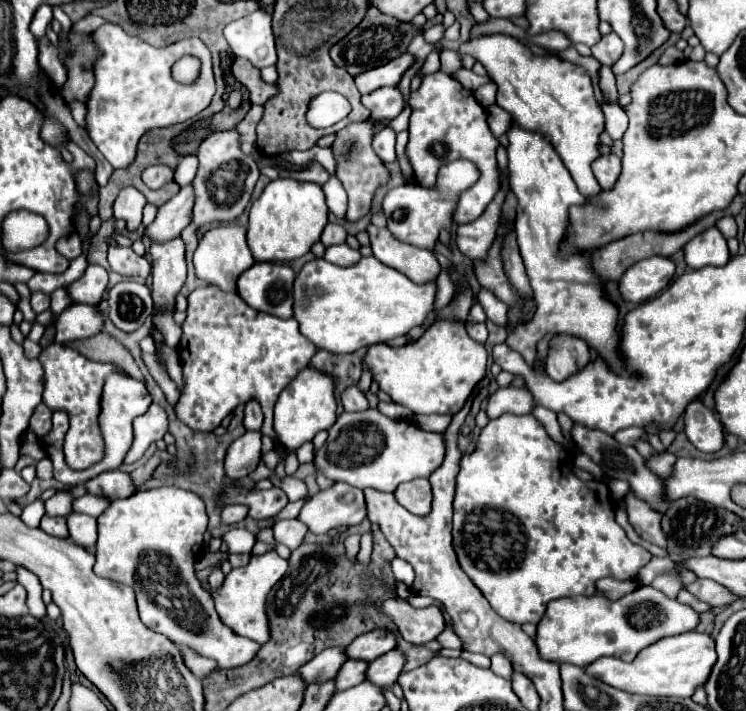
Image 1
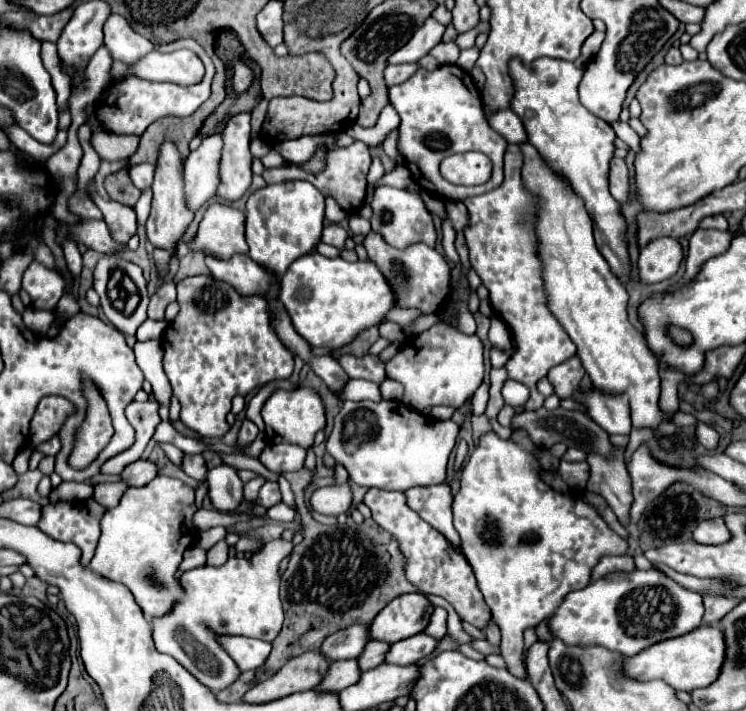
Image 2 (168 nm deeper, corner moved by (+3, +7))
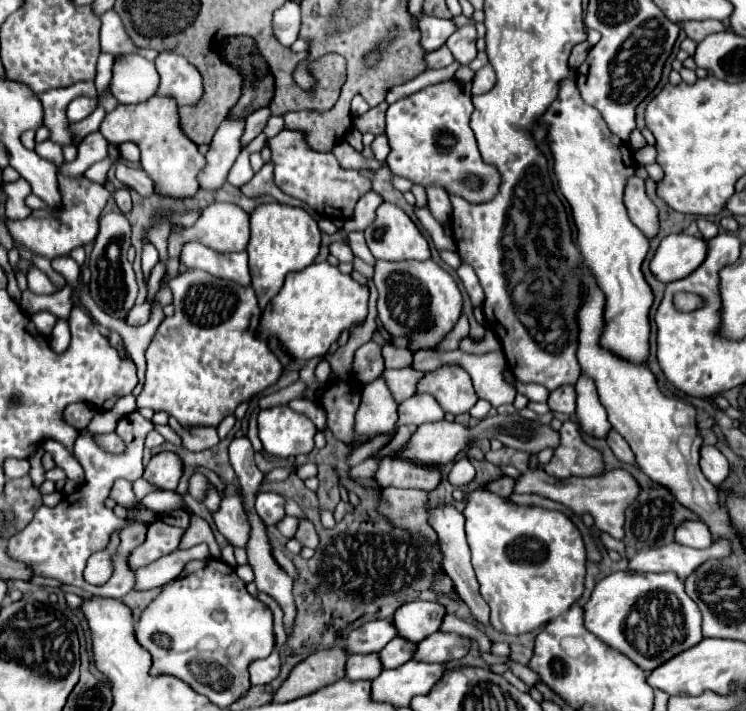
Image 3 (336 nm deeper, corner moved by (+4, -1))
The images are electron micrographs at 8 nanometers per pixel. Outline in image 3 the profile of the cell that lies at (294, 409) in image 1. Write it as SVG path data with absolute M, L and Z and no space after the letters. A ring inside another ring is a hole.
M274 406L260 410L258 414L258 438L262 442L262 448L272 456L290 458L312 452L314 434L316 426L304 414L298 414L288 406Z

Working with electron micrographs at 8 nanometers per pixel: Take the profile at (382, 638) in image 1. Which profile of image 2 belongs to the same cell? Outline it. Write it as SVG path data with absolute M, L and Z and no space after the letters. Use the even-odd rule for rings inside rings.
M421 592L401 594L375 616L373 624L369 624L369 636L371 640L395 644L423 632L431 612L433 606Z

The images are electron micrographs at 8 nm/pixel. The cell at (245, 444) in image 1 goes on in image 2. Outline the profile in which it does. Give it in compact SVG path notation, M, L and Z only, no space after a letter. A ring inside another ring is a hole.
M229 464L215 466L207 472L209 482L209 498L213 506L221 512L237 510L239 502L243 500L243 482L237 474L237 468Z

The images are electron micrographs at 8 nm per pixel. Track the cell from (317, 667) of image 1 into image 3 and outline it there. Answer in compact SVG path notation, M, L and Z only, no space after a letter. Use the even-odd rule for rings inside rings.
M374 620L350 632L346 640L346 650L350 654L368 654L380 652L392 638L396 638L396 626L392 620Z

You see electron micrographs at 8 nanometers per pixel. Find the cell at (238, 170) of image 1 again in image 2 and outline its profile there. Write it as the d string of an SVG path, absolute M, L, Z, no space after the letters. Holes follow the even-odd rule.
M237 114L229 118L225 128L221 130L223 150L219 164L217 198L223 198L227 202L239 200L251 186L253 156L249 152L249 120L249 114Z

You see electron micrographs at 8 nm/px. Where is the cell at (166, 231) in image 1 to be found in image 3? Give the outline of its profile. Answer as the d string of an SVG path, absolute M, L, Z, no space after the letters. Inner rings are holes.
M226 118L210 144L206 154L206 168L200 174L198 182L206 190L220 188L226 182L226 174L236 162L240 150L240 136L244 134L244 120L242 118Z

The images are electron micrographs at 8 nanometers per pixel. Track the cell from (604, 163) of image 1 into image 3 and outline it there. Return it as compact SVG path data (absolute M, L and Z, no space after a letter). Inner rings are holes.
M632 176L628 180L626 192L624 192L624 204L626 204L628 216L634 222L634 226L640 228L640 232L644 232L644 236L648 240L652 240L658 234L658 230L660 230L660 224L658 224L658 208L648 198L646 186L644 186L644 180L642 178Z

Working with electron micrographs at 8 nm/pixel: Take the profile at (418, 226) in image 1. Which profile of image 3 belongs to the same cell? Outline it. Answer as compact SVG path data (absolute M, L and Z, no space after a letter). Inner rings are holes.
M384 202L378 208L376 220L374 220L372 226L368 226L364 230L364 236L366 236L366 244L368 244L368 248L370 248L370 252L374 254L376 260L398 262L398 260L428 260L430 258L428 240L420 234L420 230L408 218L408 214L402 208L390 204L390 202Z

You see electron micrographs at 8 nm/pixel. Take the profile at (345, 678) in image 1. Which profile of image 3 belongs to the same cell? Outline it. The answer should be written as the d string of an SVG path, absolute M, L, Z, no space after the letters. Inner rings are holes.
M396 636L390 644L384 646L384 650L380 650L380 660L382 660L384 668L396 668L396 666L402 666L404 662L412 660L414 650L416 650L416 644Z

